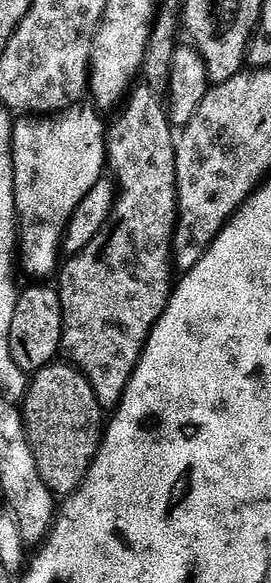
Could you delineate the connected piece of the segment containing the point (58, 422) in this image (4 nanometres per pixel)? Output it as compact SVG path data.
M49 363L31 374L24 393L24 433L42 483L53 494L70 495L83 480L100 445L102 406L92 384L71 363Z

